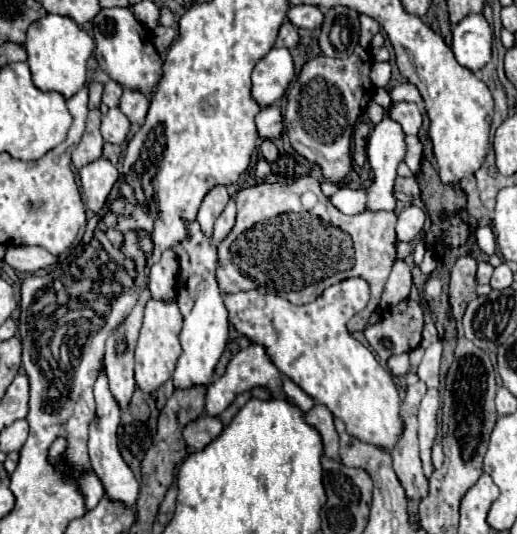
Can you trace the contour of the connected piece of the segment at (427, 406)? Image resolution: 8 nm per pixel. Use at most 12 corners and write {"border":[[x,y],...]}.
{"border":[[429,388],[419,406],[423,472],[433,474],[431,448],[437,434],[439,392]]}

